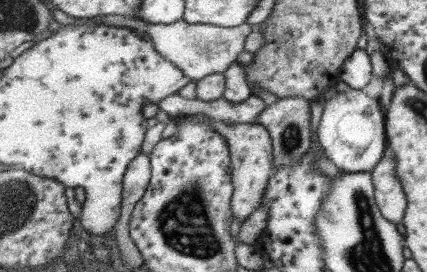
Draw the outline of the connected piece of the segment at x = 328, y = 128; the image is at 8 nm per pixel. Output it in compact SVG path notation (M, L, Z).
M348 88L323 99L324 112L317 128L317 138L333 164L347 172L372 172L388 152L386 114L380 101L364 89Z

